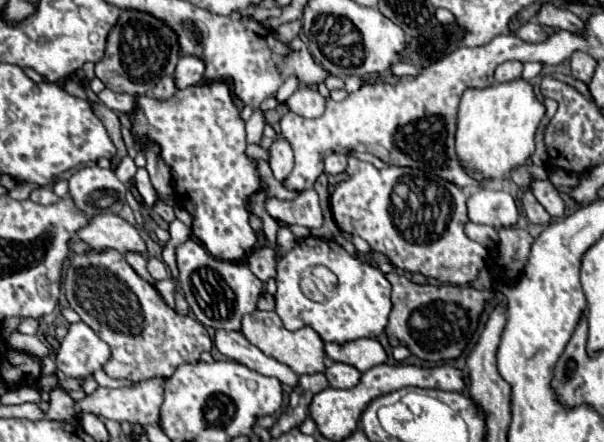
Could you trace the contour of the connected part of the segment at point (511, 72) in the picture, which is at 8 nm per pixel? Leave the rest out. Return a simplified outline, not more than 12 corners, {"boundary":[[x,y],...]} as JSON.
{"boundary":[[504,61],[496,67],[496,81],[512,81],[522,73],[520,61]]}

